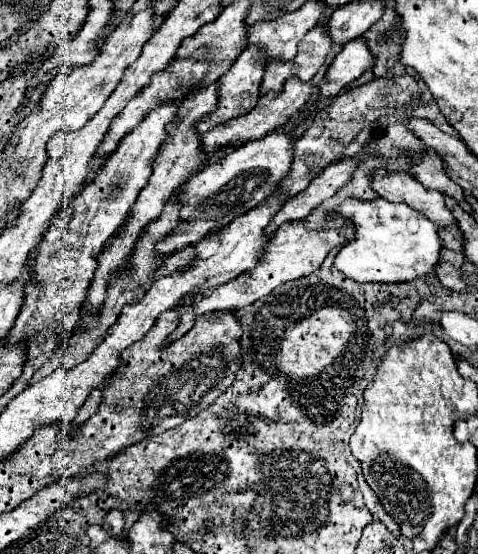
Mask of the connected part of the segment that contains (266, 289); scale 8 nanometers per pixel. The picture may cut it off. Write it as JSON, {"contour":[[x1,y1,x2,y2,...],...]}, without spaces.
{"contour":[[307,220,285,222,285,224,281,224,281,228,277,228,277,232,273,236,273,244,269,244,269,252,265,252,265,260,261,260,261,264,257,264,257,268,243,272,235,280,229,280,229,282,221,284,219,288,215,288,209,296,195,300,193,310,195,310,195,314,207,314,207,312,215,312,215,310,241,310,241,308,253,304,255,300,267,296,281,284,315,272,327,258,327,252,331,252,335,246,341,246,343,240,345,240,345,228,311,230,311,228,307,228]]}

